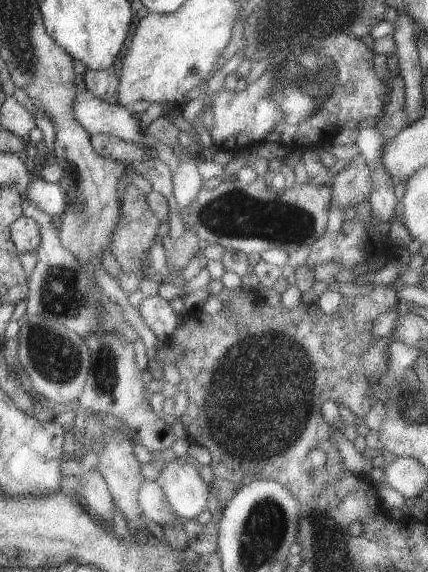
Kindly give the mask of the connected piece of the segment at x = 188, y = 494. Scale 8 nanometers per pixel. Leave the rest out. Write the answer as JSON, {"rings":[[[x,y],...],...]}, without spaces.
{"rings":[[[185,458],[165,462],[156,482],[161,485],[172,512],[184,520],[198,519],[214,491],[202,480],[198,468]]]}

